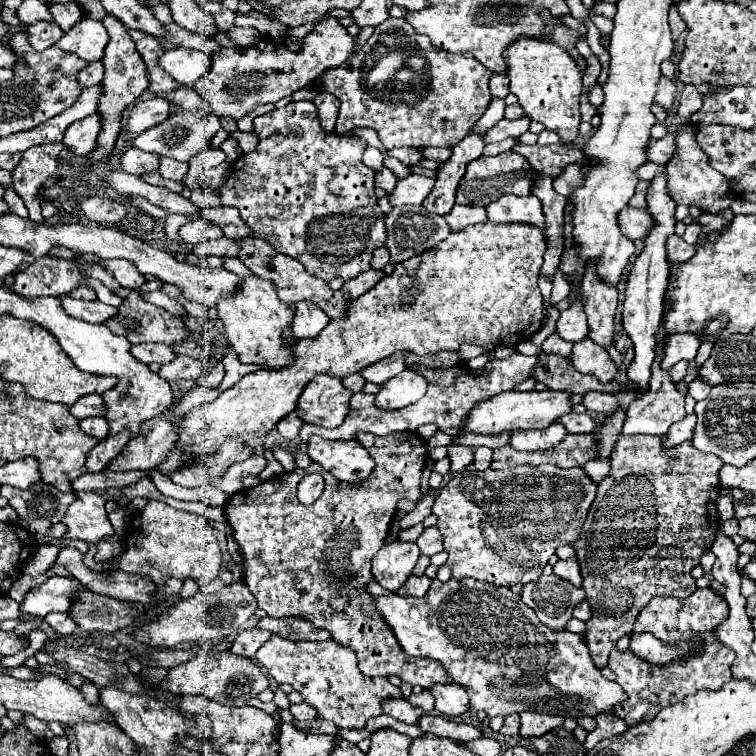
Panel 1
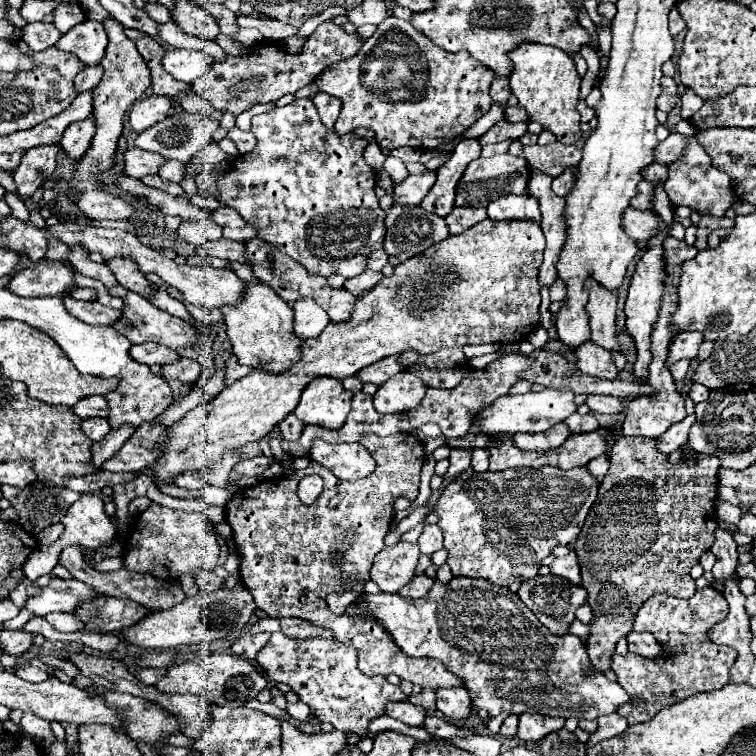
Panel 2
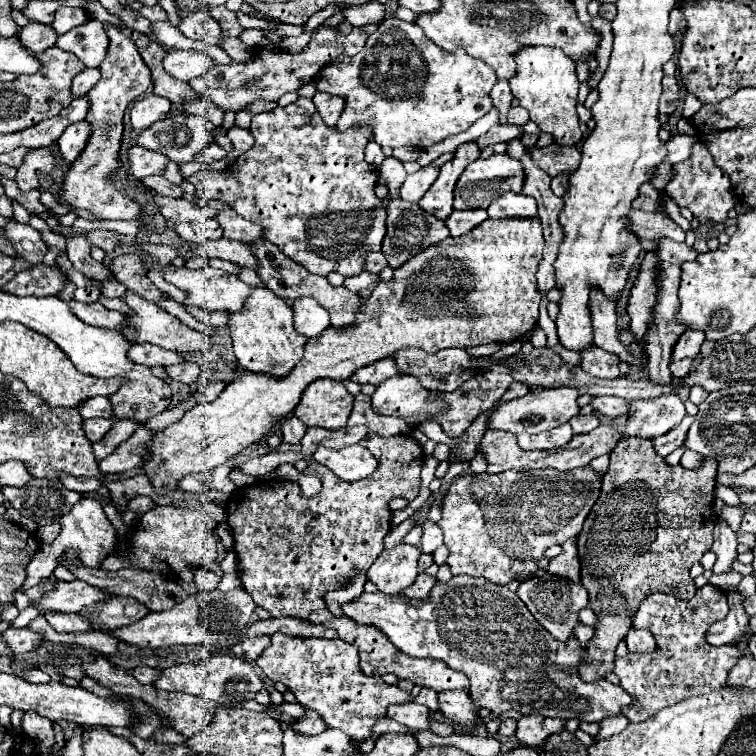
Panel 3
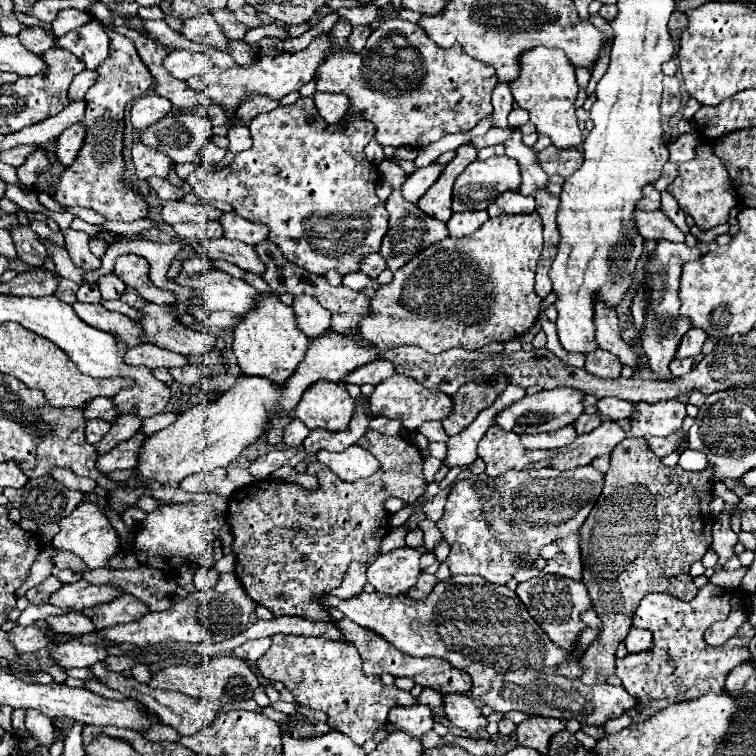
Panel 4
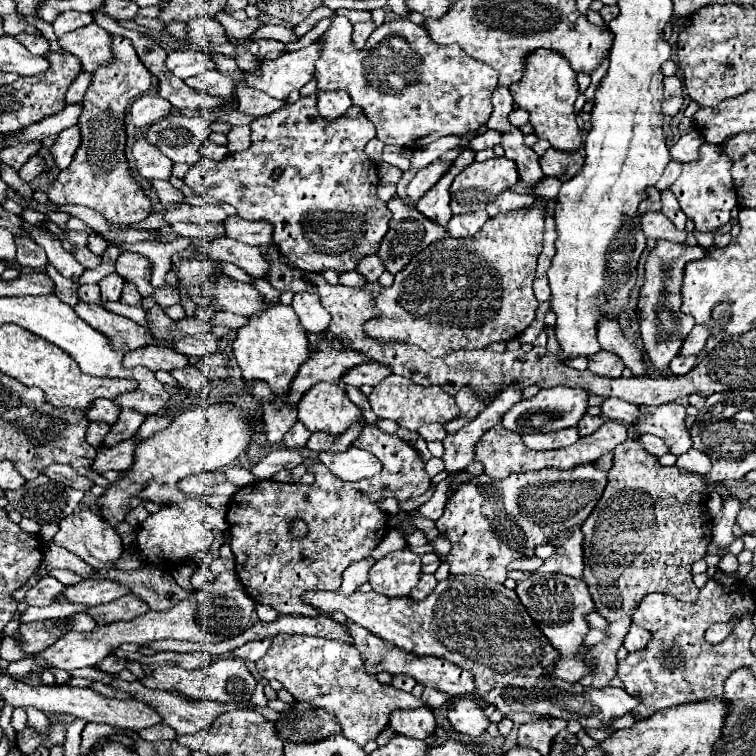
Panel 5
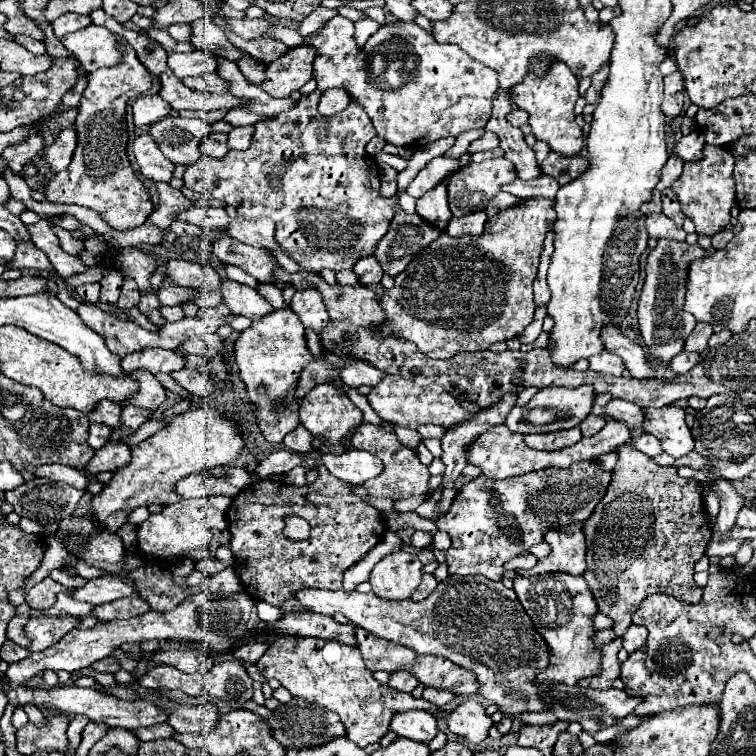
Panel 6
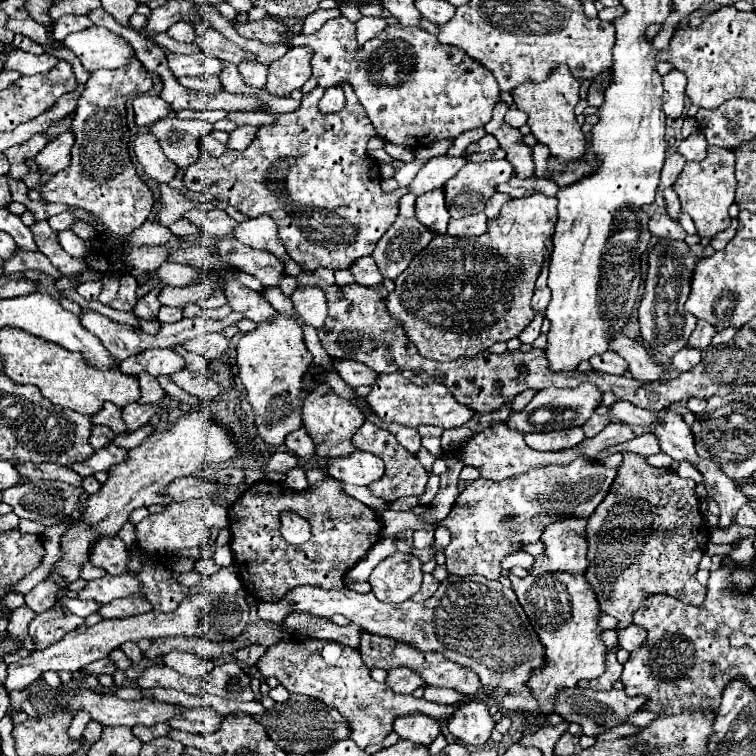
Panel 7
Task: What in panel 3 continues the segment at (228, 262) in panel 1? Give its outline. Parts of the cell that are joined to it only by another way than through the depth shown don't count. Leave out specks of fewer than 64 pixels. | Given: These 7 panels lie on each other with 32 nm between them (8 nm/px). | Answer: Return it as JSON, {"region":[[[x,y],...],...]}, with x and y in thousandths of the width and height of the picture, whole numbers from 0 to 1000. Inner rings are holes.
{"region":[[[315,354],[315,368],[323,370],[325,376],[331,376],[331,378],[349,378],[349,373],[331,354]]]}

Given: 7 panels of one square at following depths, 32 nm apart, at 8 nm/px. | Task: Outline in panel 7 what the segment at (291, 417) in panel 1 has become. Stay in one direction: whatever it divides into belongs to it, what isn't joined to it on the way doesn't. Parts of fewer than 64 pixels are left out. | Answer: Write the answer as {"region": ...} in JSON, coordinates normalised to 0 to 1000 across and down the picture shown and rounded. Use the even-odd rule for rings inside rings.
{"region":[[[394,566],[392,571],[381,574],[378,577],[378,593],[389,601],[394,601],[397,606],[402,606],[405,611],[415,606],[415,587],[413,587],[413,579],[402,571],[402,566]]]}

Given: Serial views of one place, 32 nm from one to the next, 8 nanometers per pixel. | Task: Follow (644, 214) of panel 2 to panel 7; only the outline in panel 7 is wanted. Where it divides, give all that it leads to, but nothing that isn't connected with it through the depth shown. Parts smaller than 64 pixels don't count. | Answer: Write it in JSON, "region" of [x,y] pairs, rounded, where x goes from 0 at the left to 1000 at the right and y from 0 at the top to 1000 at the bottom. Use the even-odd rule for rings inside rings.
{"region":[[[862,283],[857,291],[857,304],[868,315],[889,315],[889,317],[905,317],[907,315],[905,302],[881,283]]]}

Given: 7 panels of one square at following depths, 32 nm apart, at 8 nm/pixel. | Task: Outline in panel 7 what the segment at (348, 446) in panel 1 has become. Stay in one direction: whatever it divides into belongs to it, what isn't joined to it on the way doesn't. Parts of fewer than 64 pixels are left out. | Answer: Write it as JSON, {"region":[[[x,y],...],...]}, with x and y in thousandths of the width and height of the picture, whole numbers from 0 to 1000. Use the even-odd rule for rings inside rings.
{"region":[[[476,595],[455,606],[452,603],[434,606],[431,619],[434,619],[431,624],[444,635],[452,635],[455,640],[474,640],[474,643],[487,643],[489,638],[500,635],[508,627],[508,611],[500,603]]]}

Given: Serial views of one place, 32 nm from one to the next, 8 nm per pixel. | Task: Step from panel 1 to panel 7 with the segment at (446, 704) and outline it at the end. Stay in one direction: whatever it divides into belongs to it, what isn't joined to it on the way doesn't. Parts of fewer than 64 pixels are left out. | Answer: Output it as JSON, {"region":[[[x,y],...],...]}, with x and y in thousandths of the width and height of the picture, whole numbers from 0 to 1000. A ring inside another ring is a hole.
{"region":[[[619,926],[606,939],[603,947],[593,950],[593,966],[606,979],[622,987],[638,987],[653,963],[653,952],[646,944],[646,934],[638,929]]]}

